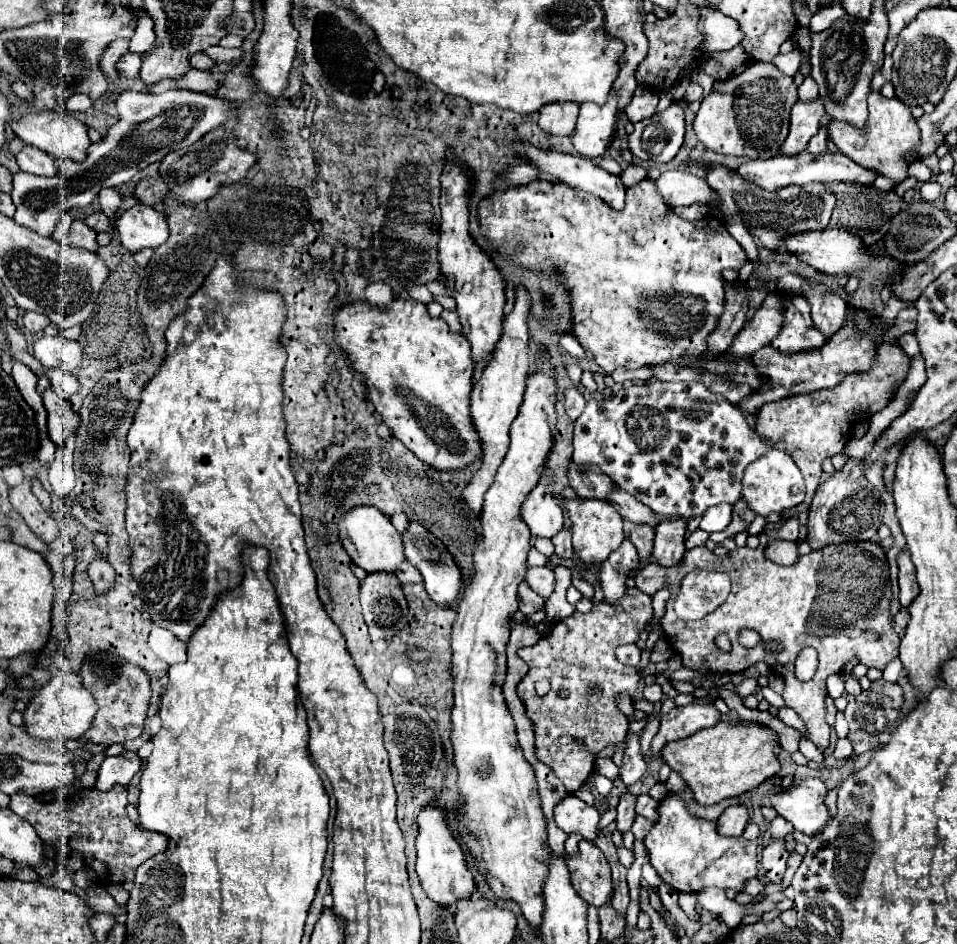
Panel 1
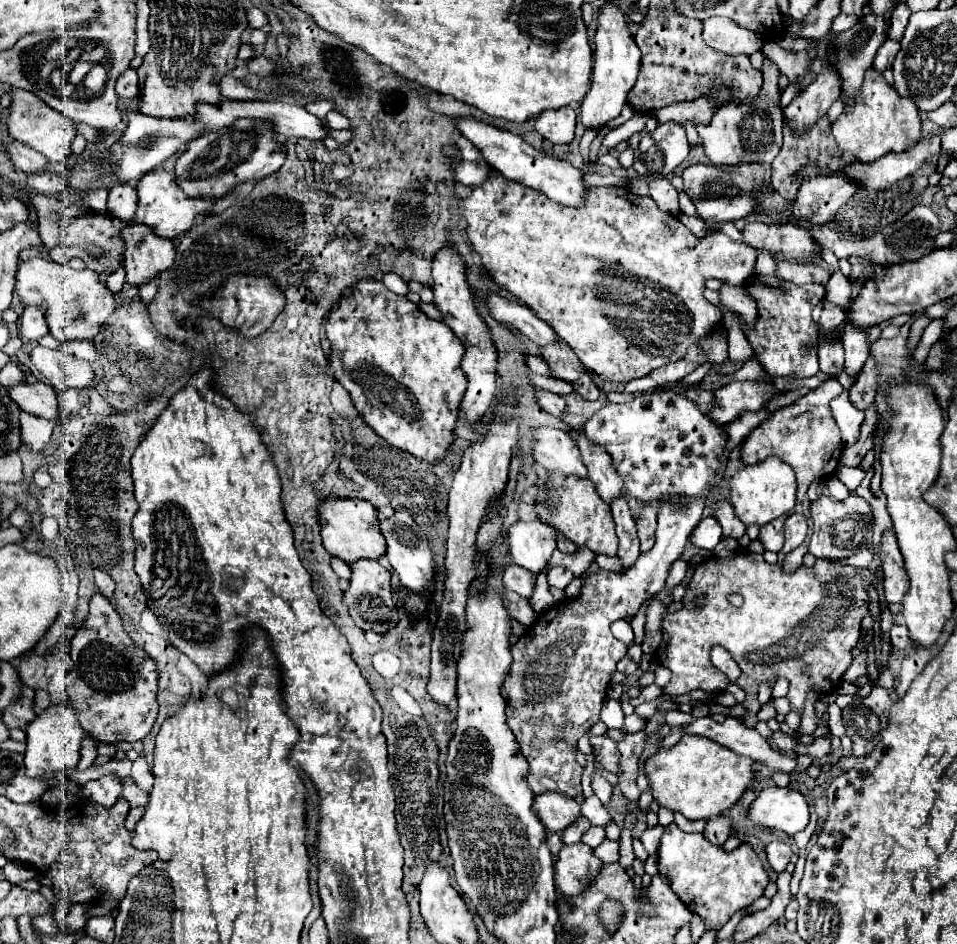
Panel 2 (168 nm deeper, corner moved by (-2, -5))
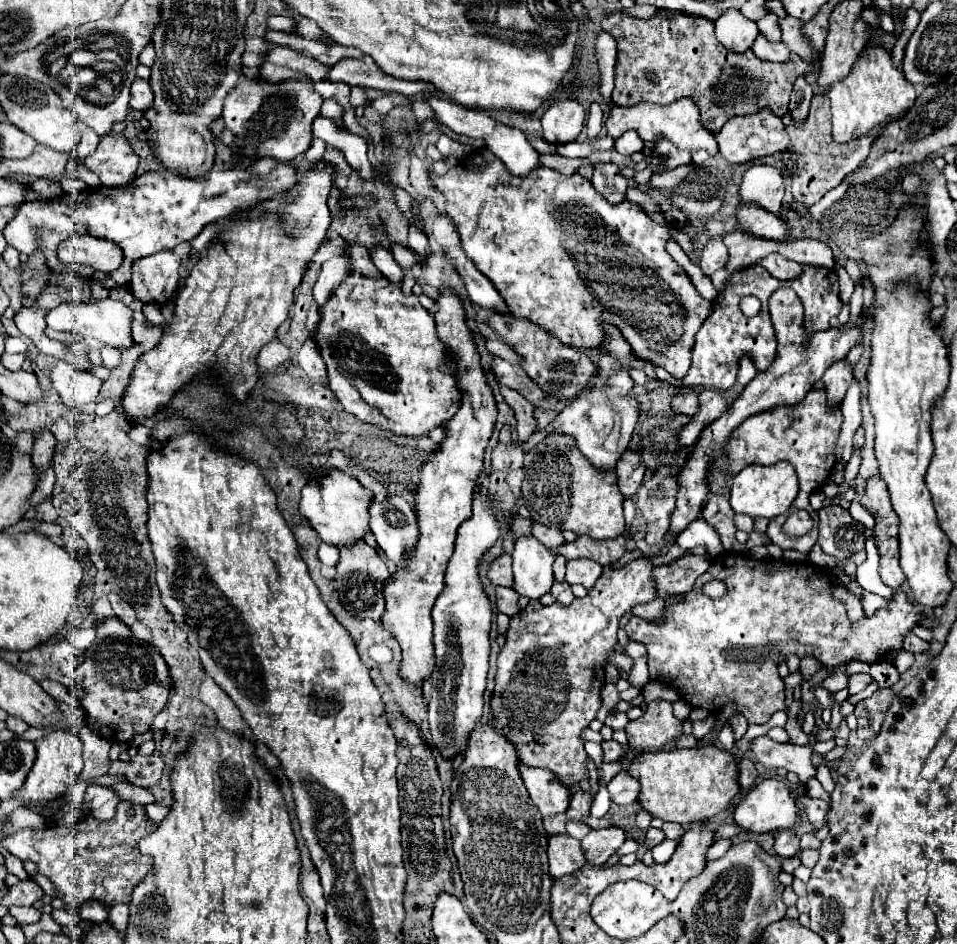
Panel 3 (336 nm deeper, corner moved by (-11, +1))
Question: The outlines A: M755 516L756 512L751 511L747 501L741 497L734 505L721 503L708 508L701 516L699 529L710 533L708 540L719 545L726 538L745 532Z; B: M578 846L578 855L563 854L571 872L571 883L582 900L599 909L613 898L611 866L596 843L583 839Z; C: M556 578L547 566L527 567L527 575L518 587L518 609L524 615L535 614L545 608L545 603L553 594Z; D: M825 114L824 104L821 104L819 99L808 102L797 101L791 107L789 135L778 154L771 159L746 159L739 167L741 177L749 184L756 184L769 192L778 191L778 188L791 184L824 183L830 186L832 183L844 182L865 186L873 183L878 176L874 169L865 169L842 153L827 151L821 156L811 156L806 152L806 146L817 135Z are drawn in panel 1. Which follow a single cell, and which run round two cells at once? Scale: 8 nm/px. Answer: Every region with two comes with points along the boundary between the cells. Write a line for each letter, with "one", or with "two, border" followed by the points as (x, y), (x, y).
A: two, border (734, 505), (731, 508), (729, 523), (722, 530), (710, 533)
B: one
C: two, border (525, 578), (528, 585), (545, 601)
D: two, border (805, 151), (796, 152), (793, 155), (778, 154)

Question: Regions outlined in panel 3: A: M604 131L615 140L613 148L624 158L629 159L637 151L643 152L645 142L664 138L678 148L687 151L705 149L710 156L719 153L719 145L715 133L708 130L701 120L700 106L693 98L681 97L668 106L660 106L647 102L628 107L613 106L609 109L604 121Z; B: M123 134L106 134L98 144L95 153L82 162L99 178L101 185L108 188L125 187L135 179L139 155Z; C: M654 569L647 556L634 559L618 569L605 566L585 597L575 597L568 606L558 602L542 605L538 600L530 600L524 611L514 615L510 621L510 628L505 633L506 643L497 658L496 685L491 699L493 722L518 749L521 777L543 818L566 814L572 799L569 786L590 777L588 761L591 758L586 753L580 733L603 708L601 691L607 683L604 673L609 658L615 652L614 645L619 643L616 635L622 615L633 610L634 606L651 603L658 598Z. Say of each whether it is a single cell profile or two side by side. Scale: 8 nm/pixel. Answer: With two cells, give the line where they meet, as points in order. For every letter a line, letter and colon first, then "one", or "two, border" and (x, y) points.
A: two, border (615, 140), (626, 130), (633, 129), (644, 142)
B: one
C: two, border (521, 764), (549, 768), (563, 783), (569, 785)

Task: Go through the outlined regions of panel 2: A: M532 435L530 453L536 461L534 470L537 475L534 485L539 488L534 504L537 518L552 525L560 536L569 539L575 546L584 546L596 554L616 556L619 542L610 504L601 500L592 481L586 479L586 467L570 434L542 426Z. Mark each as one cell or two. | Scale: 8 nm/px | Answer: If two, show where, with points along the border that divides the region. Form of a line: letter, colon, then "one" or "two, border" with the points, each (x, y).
A: two, border (536, 464), (538, 463), (547, 469), (563, 472), (566, 475), (578, 475), (585, 478)

